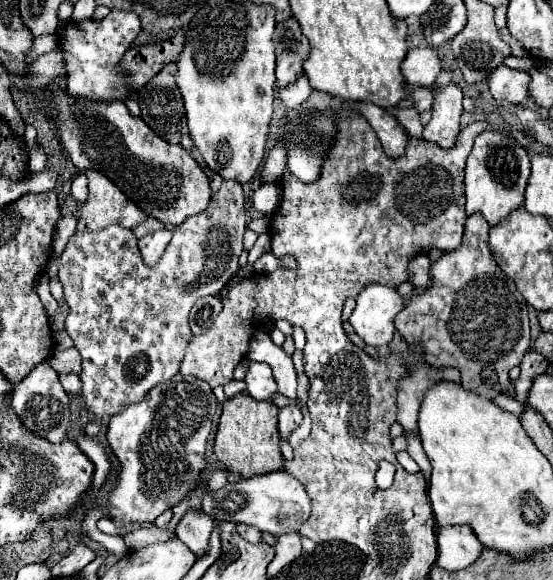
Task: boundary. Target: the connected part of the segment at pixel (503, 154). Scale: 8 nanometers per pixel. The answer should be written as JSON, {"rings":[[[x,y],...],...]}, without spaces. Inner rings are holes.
{"rings":[[[486,129],[474,139],[474,147],[464,167],[464,185],[466,185],[466,213],[472,215],[480,211],[490,225],[496,225],[508,217],[514,209],[524,203],[524,189],[530,175],[530,157],[522,145],[516,143],[514,137],[508,137],[500,131]],[[520,177],[524,177],[522,189],[518,187]]]}

